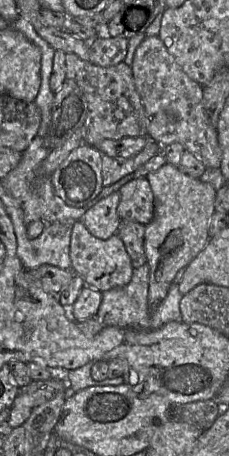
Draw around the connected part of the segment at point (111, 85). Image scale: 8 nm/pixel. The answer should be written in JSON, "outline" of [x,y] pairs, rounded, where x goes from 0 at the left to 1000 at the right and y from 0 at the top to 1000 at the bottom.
{"outline":[[[288,116],[284,127],[288,173],[345,189],[380,224],[380,254],[358,276],[367,316],[424,325],[450,307],[642,298],[642,259],[563,143],[528,136],[502,145],[441,147],[314,116]]]}

